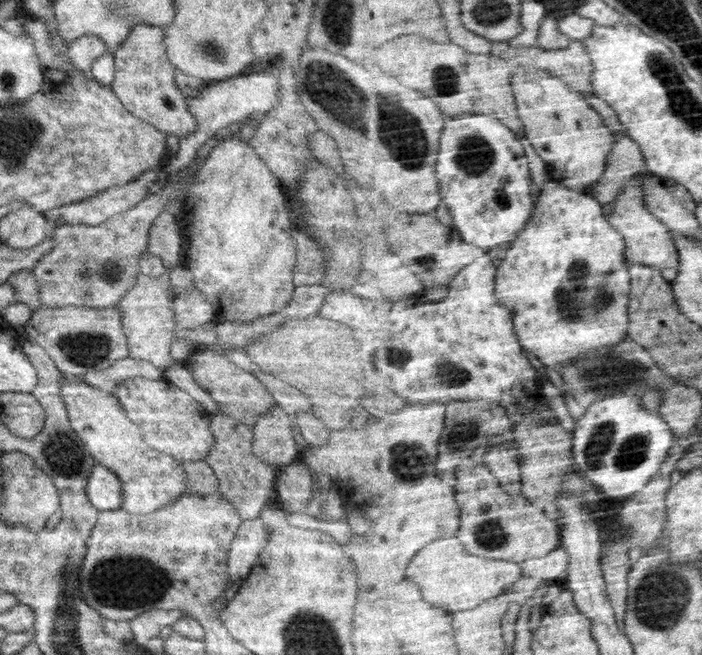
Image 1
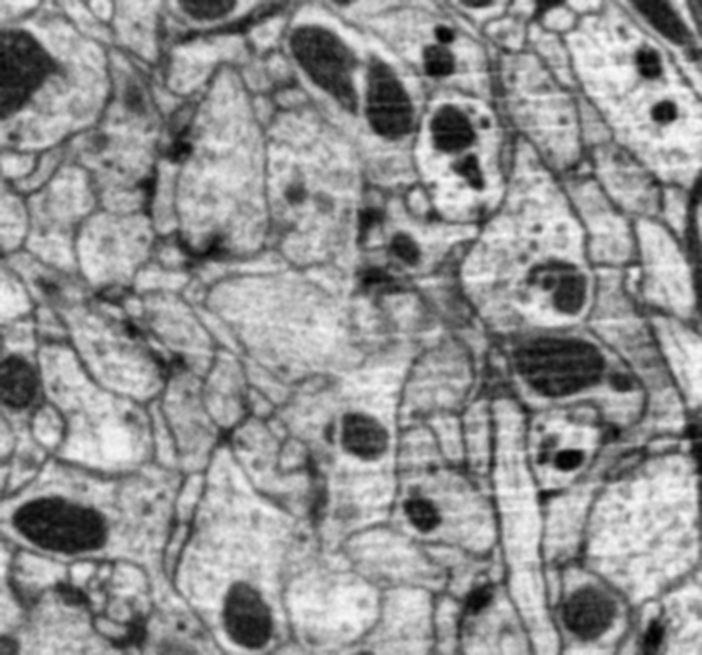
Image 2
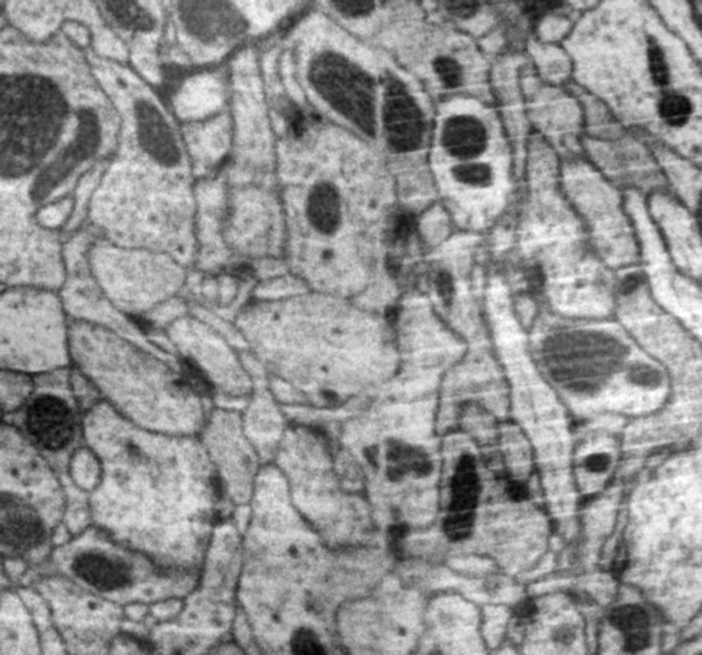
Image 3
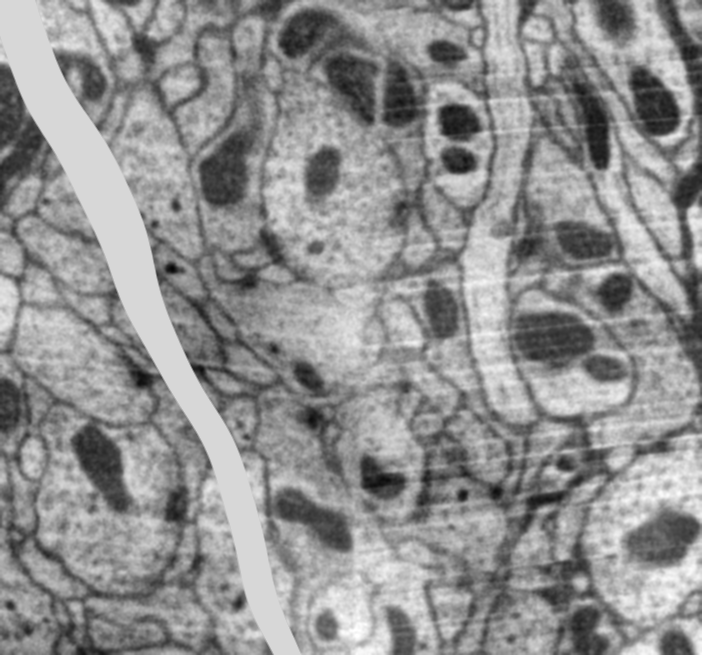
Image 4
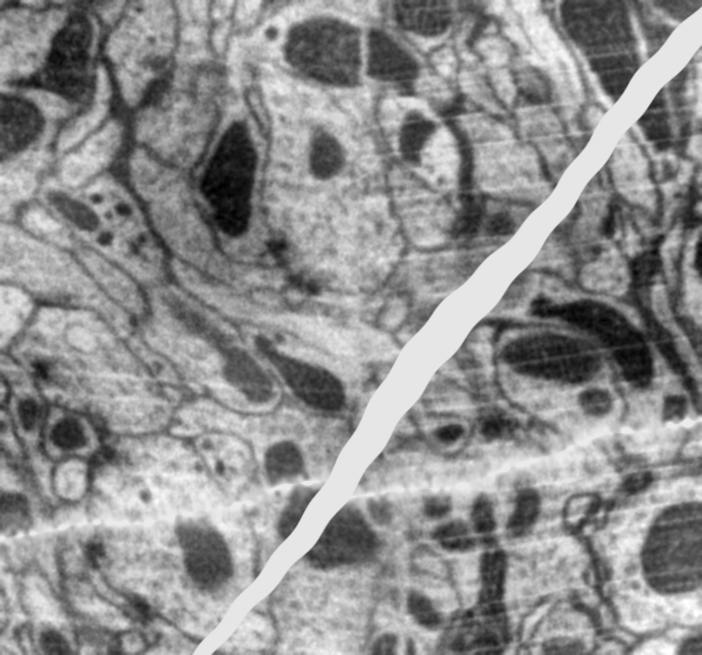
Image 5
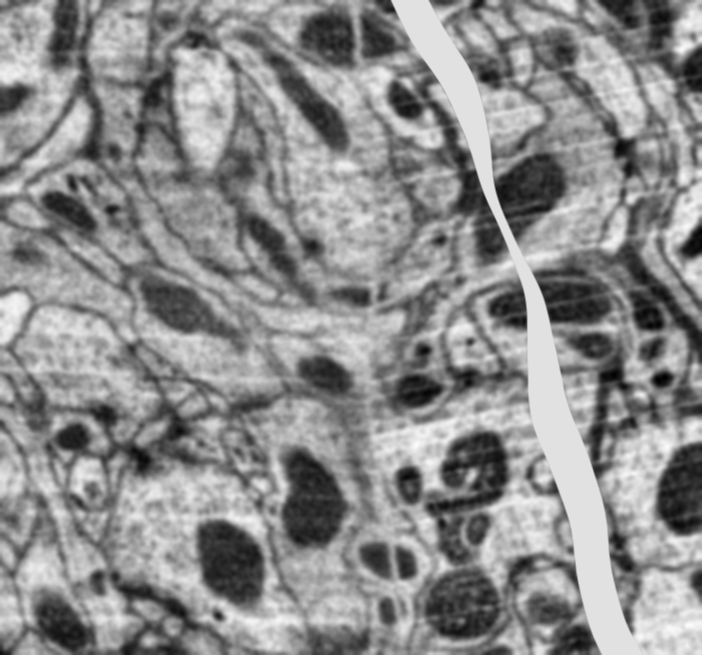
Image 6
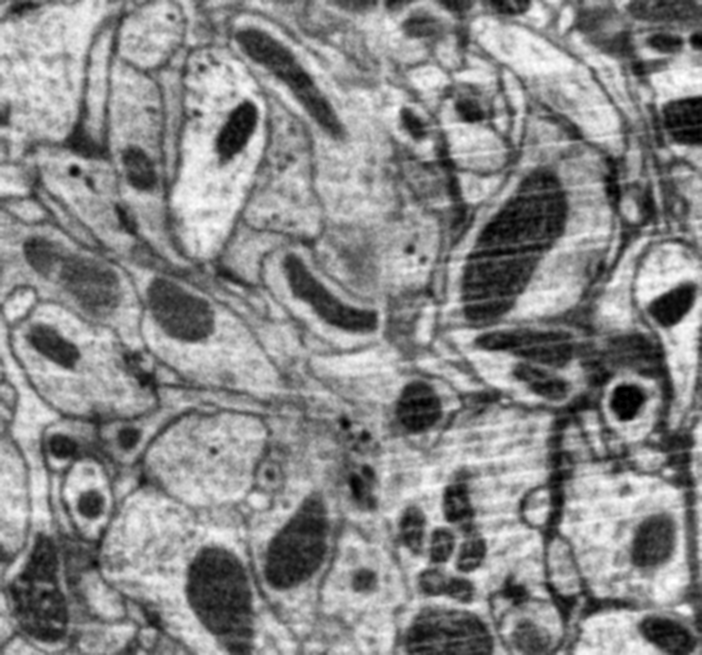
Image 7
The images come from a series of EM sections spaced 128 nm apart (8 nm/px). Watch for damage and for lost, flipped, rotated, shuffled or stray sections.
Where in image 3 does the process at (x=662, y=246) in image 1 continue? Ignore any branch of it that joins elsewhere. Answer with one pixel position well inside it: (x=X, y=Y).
(x=613, y=236)

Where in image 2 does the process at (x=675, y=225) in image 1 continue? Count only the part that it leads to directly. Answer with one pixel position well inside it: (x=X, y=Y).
(x=637, y=192)

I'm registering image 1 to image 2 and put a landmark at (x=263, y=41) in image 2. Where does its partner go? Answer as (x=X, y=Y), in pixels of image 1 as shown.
(x=269, y=81)

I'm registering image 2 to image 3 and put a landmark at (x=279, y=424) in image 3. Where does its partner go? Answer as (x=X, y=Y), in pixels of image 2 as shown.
(x=238, y=396)

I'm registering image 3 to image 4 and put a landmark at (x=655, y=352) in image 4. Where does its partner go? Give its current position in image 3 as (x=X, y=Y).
(x=670, y=352)

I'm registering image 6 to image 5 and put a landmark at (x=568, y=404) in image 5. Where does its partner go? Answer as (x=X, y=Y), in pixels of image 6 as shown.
(x=582, y=346)

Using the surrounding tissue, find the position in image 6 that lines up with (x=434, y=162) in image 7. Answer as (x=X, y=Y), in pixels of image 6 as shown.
(x=420, y=135)

